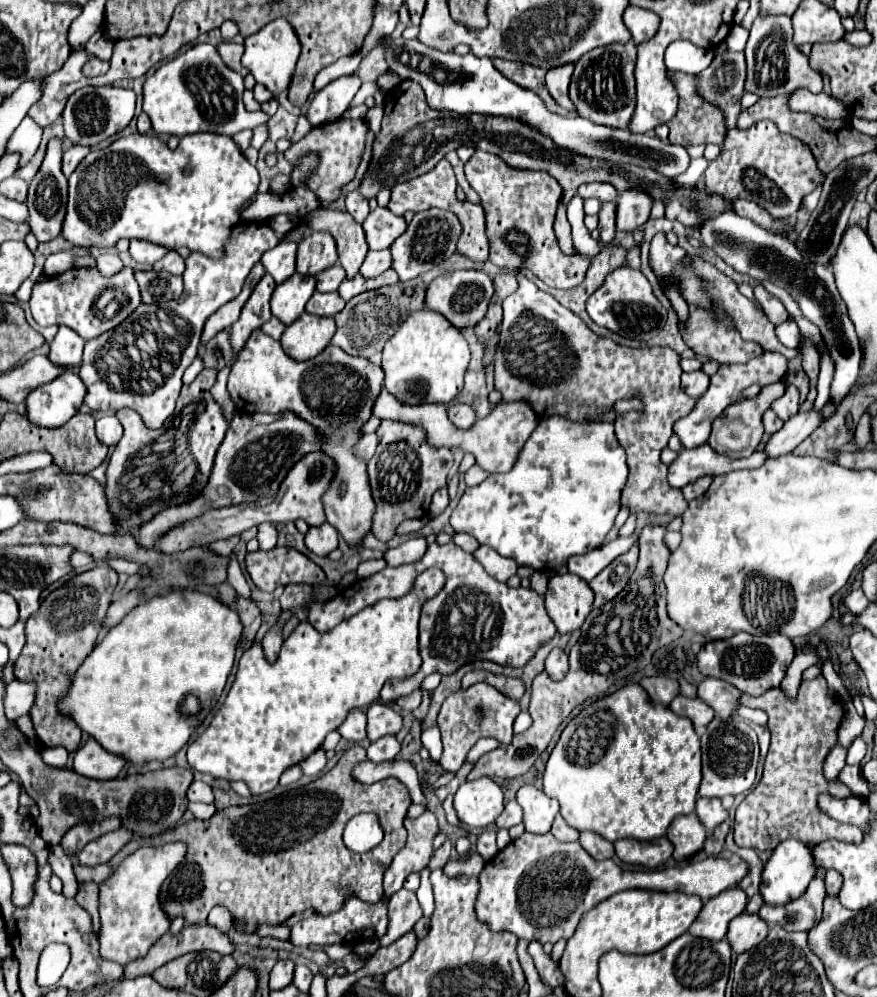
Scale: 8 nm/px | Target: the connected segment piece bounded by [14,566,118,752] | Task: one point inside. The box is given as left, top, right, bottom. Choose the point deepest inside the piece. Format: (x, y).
(62, 632)

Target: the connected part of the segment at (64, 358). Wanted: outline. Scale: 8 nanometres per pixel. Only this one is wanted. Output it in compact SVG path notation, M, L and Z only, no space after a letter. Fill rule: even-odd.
M66 326L58 328L58 334L54 336L52 344L50 344L50 360L58 366L80 366L80 358L82 358L82 348L84 348L84 340L74 332L68 330Z

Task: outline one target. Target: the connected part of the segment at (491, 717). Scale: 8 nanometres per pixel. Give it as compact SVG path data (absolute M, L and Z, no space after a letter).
M478 682L470 686L468 690L458 690L446 698L446 702L440 708L438 722L440 722L440 734L444 744L444 754L440 758L440 764L444 770L456 772L464 760L468 750L478 742L482 736L498 736L498 740L506 746L512 740L512 722L516 714L520 712L518 702L502 696L486 682Z

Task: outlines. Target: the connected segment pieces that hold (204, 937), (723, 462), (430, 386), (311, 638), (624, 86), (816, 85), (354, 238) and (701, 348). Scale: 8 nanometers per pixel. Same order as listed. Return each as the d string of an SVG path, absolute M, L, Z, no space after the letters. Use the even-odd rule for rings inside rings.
M208 924L198 926L184 926L180 934L170 936L164 934L144 958L138 958L124 966L126 978L138 978L142 974L152 974L162 964L184 956L188 952L200 952L200 950L214 950L220 954L232 954L234 944L226 938L226 934L218 932L216 928Z
M704 444L704 446L692 448L692 450L682 450L678 454L678 458L670 464L668 482L674 488L684 488L688 482L694 482L696 478L700 478L704 474L718 476L718 474L726 474L732 470L758 468L760 464L764 464L762 450L756 450L750 458L734 460L734 458L718 454L708 444Z
M420 310L400 326L400 330L386 342L382 352L382 370L386 388L408 404L424 402L452 402L464 386L464 374L470 362L468 342L444 316L432 310Z
M428 568L416 578L416 586L410 594L396 600L380 600L356 616L344 620L334 630L322 634L308 622L296 626L296 630L284 640L276 662L264 658L264 648L254 642L240 658L236 680L226 696L224 706L218 710L204 734L200 734L188 746L188 764L192 770L212 774L224 780L242 780L252 794L266 794L278 786L282 772L294 764L300 764L312 752L316 752L326 734L336 730L350 710L370 706L386 680L406 678L418 672L418 618L422 602L436 596L444 586L444 574L438 568Z
M610 44L590 50L576 62L576 70L570 82L570 98L578 116L596 124L612 128L628 128L628 120L636 110L636 82L634 82L636 44Z
M758 16L750 28L750 38L744 52L748 64L746 92L752 92L760 98L772 98L776 94L788 94L800 86L815 94L823 91L821 73L810 68L808 58L798 52L792 42L790 16Z
M334 208L314 210L308 214L308 218L312 230L332 234L332 238L338 244L338 260L346 270L346 276L354 278L368 252L362 226L356 224L348 212L334 210Z
M690 308L686 330L680 330L684 342L702 356L716 360L718 364L744 364L764 354L764 348L756 342L744 342L738 332L728 330L724 320L712 318L710 312Z

